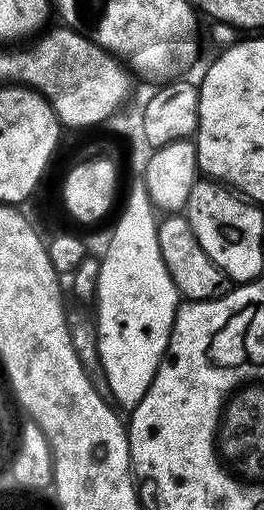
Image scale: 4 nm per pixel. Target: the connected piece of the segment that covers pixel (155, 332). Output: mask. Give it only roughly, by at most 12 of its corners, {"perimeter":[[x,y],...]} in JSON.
{"perimeter":[[144,190],[100,259],[95,329],[118,407],[147,396],[179,295]]}

